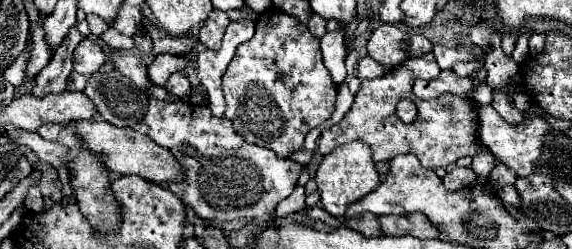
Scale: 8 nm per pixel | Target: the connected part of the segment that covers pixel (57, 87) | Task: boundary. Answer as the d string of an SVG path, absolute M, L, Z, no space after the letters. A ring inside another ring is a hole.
M74 25L68 31L68 37L64 37L60 47L54 51L50 63L38 73L38 77L34 81L34 89L32 89L34 97L44 97L44 95L60 93L66 89L66 79L72 71L72 53L82 39L84 39L84 35Z

